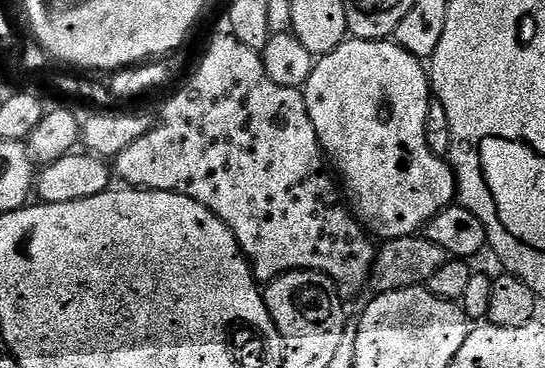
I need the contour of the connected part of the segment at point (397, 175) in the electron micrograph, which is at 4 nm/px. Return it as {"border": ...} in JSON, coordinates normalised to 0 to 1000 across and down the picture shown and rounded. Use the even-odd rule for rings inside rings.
{"border":[[[639,103],[609,141],[580,160],[578,188],[552,247],[594,427],[618,478],[622,465],[620,486],[626,500],[629,486],[633,522],[637,508],[639,527],[651,533],[640,543],[642,563],[683,644],[697,641],[697,655],[708,658],[760,641],[811,565],[828,563],[839,533],[835,473],[815,427],[787,408],[780,364],[780,321],[787,310],[794,253],[778,166],[716,106]]]}

